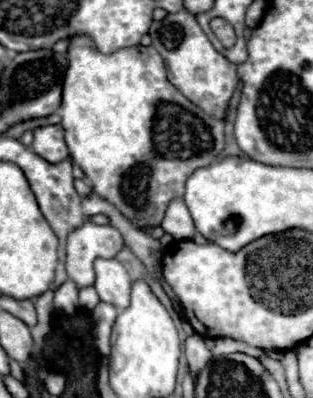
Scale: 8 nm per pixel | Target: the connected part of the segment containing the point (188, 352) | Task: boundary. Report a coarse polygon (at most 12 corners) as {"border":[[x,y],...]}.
{"border":[[193,334],[185,342],[191,378],[207,366],[213,354],[203,338]]}

